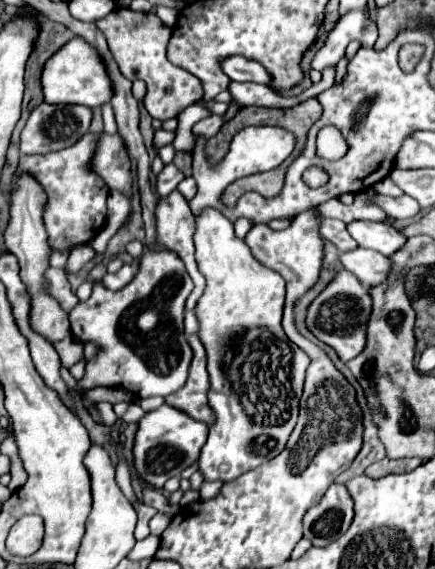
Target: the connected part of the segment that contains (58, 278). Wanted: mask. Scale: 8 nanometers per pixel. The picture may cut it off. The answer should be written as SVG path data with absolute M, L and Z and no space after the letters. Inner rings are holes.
M50 267L46 271L46 279L48 279L48 285L50 285L50 293L60 301L60 305L66 311L72 311L76 307L76 303L78 303L78 297L70 289L70 283L66 279L66 273L60 271L60 269L52 269Z

